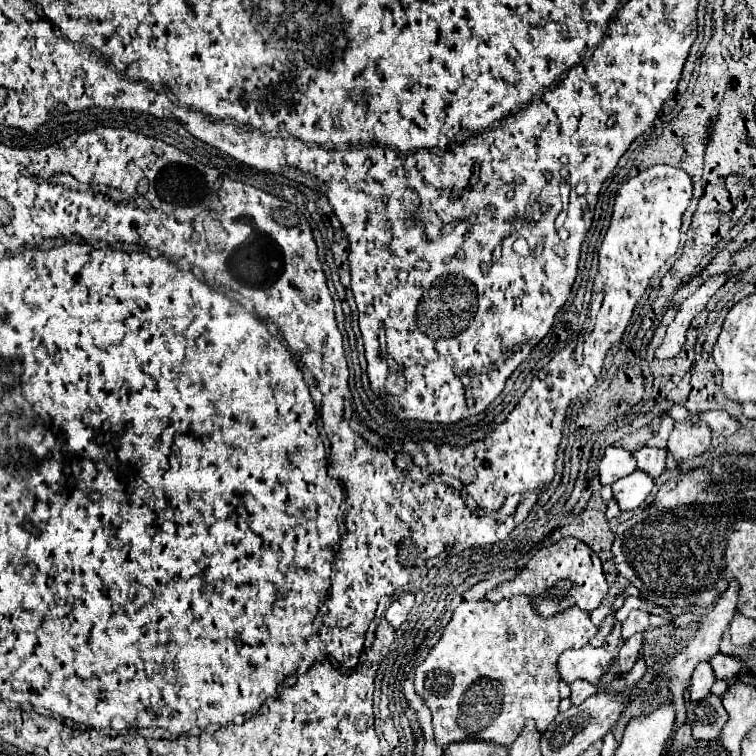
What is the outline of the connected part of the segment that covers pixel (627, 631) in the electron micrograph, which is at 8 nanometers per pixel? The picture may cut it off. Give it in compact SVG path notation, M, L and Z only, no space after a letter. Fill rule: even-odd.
M633 610L629 614L629 618L623 622L623 632L621 632L621 638L627 640L629 636L637 634L637 632L643 632L649 628L649 612L645 610Z

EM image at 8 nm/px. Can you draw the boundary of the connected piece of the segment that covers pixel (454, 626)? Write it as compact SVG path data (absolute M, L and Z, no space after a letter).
M521 594L519 598L503 598L503 602L463 602L455 610L441 640L415 670L415 690L431 708L437 746L449 746L451 742L467 738L509 746L519 730L523 730L525 720L533 718L541 732L551 724L551 720L555 720L561 702L557 692L557 684L561 682L557 658L567 648L587 646L597 634L597 626L591 622L591 614L577 606L561 610L551 618L537 618L533 612L535 602L539 602L539 598L523 598Z

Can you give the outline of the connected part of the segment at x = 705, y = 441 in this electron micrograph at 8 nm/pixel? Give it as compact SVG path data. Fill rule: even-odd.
M675 422L667 448L679 464L691 462L705 450L711 450L711 430L705 424L693 426L687 422Z

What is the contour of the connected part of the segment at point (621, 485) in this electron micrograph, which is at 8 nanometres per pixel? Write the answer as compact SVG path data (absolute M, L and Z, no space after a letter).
M635 470L627 478L621 478L613 484L613 498L619 502L621 510L635 510L639 508L645 498L651 494L655 480L641 470Z

